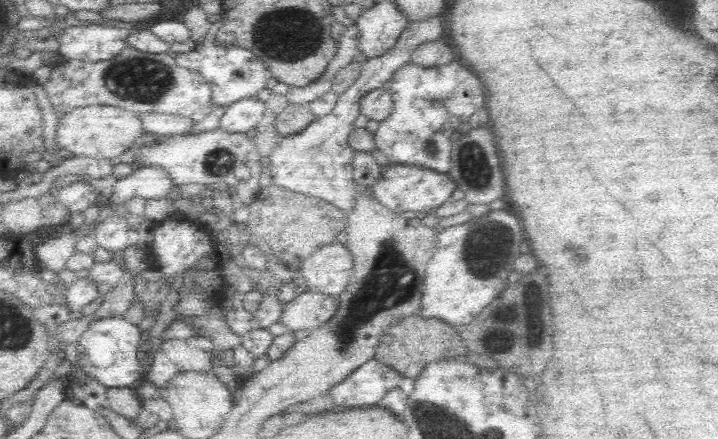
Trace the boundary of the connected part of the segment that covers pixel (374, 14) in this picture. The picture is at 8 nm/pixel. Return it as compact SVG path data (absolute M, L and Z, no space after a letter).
M392 1L376 3L356 24L360 35L360 53L371 59L382 56L407 27L406 18Z

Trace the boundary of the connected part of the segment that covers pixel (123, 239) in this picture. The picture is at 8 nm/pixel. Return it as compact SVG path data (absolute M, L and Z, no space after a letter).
M116 212L97 224L94 234L98 248L110 252L122 252L133 240L127 222Z

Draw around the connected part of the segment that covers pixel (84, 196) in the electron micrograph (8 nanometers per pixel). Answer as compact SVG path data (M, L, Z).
M85 179L60 187L52 193L52 199L62 202L68 216L74 212L84 212L88 206L96 204L98 191Z

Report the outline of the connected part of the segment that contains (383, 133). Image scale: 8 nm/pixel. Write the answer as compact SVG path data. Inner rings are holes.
M408 62L392 75L387 91L391 93L394 108L386 120L379 122L373 133L375 146L382 150L390 164L416 165L442 174L448 173L451 168L452 134L456 131L462 133L461 124L485 106L486 98L480 80L458 62L437 67L421 67Z

